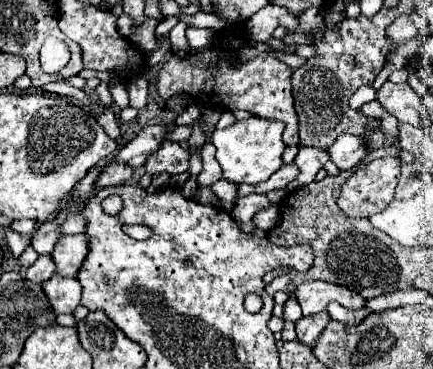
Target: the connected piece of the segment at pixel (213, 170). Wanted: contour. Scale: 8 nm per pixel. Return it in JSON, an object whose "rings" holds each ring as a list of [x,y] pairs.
{"rings":[[[205,143],[202,149],[202,170],[197,177],[197,184],[211,187],[222,178],[222,169],[215,159],[216,148],[212,143]]]}

